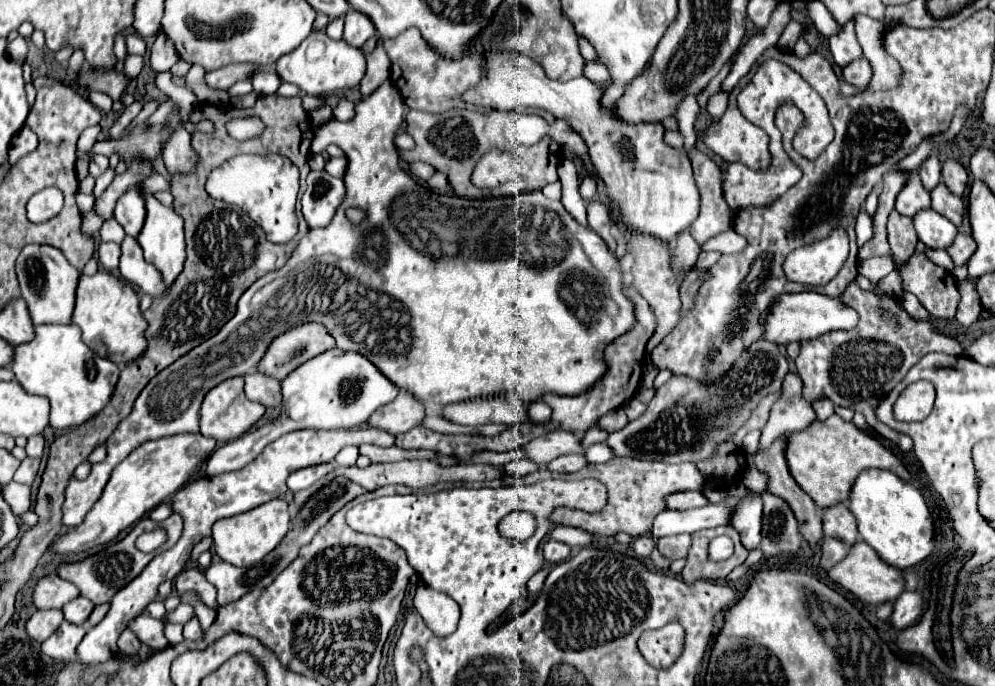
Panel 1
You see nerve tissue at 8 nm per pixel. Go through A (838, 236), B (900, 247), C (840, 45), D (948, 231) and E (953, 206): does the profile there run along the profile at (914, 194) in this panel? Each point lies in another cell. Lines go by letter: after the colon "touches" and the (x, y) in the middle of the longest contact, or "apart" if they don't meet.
A: apart
B: touches (903, 213)
C: apart
D: touches (920, 210)
E: touches (930, 198)

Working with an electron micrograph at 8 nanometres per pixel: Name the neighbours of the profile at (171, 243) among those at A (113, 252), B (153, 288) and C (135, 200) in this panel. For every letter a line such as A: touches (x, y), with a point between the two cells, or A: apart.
A: apart
B: touches (150, 262)
C: touches (145, 213)

